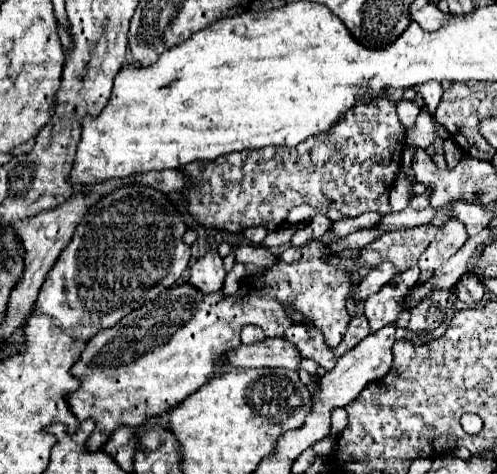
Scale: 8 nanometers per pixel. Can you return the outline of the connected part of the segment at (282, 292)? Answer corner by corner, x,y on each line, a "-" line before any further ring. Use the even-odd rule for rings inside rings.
312,240
302,248
302,258
298,262
282,264
280,268
276,264
262,276
246,278
232,298
218,300
218,294
202,294
188,284
174,286
152,302
146,302
142,308
124,316
116,326
100,330
88,342
88,348
82,350
80,360
70,370
72,376
80,378
80,388
66,396
68,408
80,422
88,418
96,422
96,428
88,438
88,448
92,448
92,452
100,450
100,446
108,442
118,426
140,426
146,418
150,418
150,414
164,414
170,408
176,408
188,394
196,392
200,386
212,380
216,372
216,358
240,346
240,328
244,324
260,326
268,338
282,336
284,330
290,326
286,306
302,312
308,320
312,320
322,330
326,346
336,348
344,338
344,330
350,322
344,304
352,296
354,286
356,284
350,282
348,274
340,266
330,264
326,246

